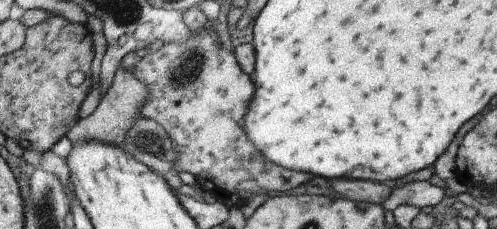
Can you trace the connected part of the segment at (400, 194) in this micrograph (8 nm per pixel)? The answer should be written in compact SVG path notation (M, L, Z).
M430 179L425 181L410 181L397 186L390 183L391 193L381 202L384 210L394 210L400 204L410 204L412 206L436 206L445 196L442 188L430 183Z

